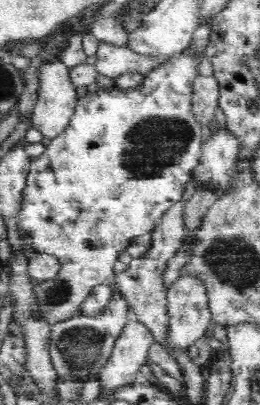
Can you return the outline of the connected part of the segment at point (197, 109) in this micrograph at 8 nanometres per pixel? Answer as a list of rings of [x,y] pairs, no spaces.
[[[198,75],[193,82],[193,114],[201,126],[207,126],[219,105],[220,87],[213,76]]]

